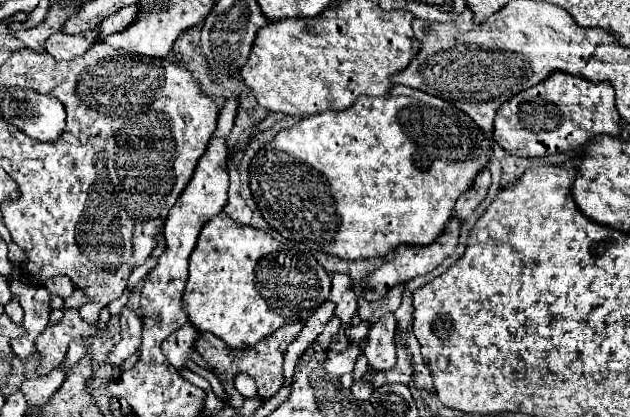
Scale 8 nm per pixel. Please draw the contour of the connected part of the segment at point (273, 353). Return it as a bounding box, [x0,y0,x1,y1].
[195,321,305,399]

